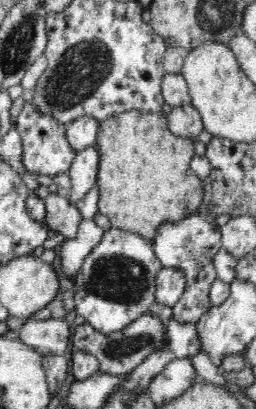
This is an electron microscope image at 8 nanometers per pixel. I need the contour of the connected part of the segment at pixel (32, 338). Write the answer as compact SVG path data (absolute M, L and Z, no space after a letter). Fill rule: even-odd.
M70 317L43 320L27 319L26 323L17 332L17 338L24 344L33 346L41 355L64 355L68 344L70 344L70 323Z

